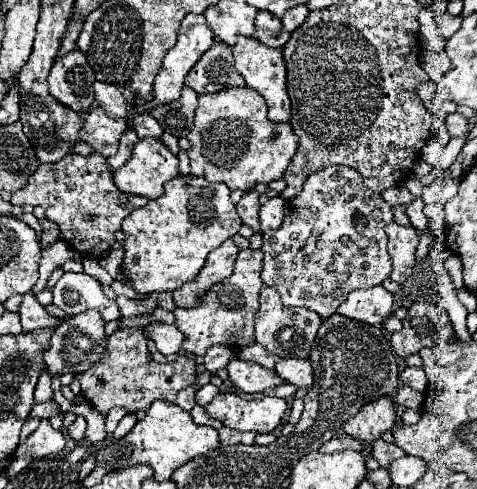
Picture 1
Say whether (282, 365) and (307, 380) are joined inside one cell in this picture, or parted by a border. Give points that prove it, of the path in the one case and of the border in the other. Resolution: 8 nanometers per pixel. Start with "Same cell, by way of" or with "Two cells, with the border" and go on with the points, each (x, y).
Same cell, by way of (295, 375)

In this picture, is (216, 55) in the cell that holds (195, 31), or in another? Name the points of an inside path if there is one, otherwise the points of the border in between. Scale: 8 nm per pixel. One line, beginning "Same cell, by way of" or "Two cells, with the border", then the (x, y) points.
Two cells, with the border (184, 85), (185, 76), (193, 69), (199, 58), (211, 46), (222, 41)

